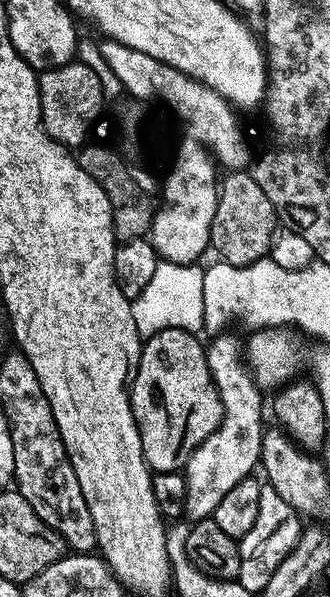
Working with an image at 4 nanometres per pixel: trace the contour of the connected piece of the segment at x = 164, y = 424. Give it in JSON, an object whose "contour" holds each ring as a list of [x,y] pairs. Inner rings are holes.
{"contour":[[[166,328],[143,343],[140,357],[144,359],[144,366],[138,364],[136,370],[144,370],[144,374],[136,375],[152,378],[152,382],[148,382],[148,386],[130,386],[130,397],[132,415],[143,420],[139,423],[142,452],[153,471],[179,471],[187,466],[188,457],[224,420],[218,388],[208,390],[208,394],[196,394],[196,390],[204,390],[204,382],[212,375],[204,374],[204,378],[200,378],[200,370],[208,363],[208,358],[200,362],[202,350],[196,350],[200,342],[201,339],[188,330]],[[188,346],[192,346],[192,350],[188,350]]]}

